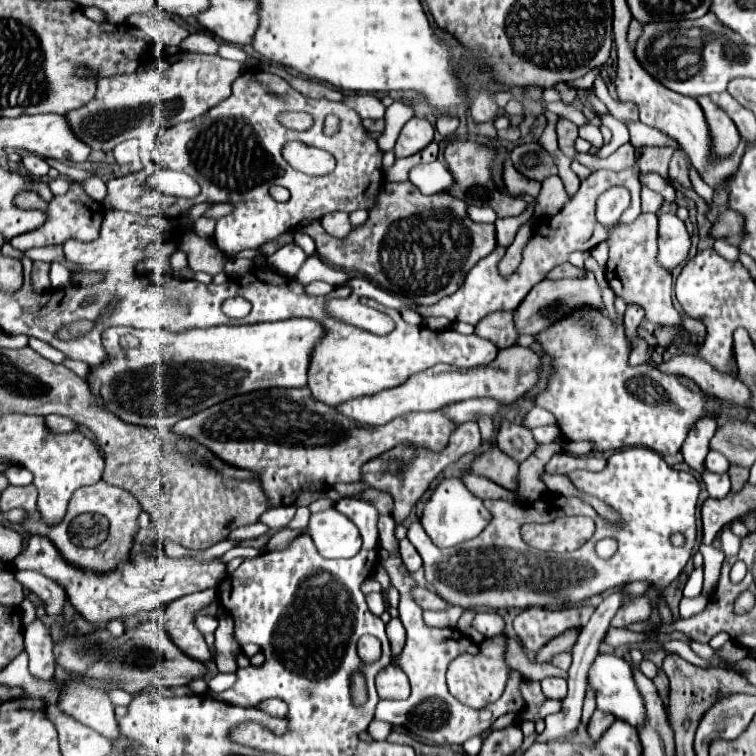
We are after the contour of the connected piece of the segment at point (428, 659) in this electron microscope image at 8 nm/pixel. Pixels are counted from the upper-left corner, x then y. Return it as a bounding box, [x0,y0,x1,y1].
[374,515,524,745]

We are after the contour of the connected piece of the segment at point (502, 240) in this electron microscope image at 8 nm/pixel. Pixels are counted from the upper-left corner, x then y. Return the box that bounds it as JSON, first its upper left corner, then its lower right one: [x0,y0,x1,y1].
[494,200,536,247]

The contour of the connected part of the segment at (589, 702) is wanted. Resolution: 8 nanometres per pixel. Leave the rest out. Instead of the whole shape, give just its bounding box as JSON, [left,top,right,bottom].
[582,685,596,725]

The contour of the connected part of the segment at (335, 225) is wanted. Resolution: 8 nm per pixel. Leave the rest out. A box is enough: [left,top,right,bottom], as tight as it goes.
[322,215,352,237]

